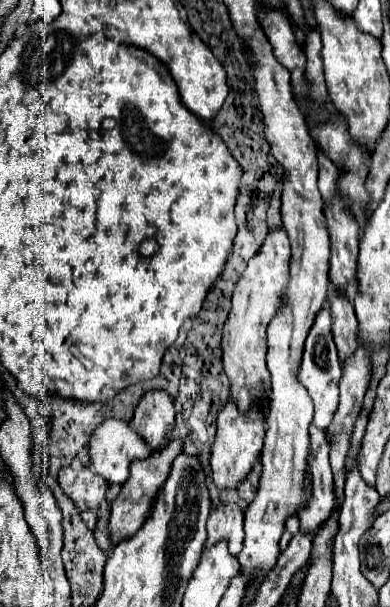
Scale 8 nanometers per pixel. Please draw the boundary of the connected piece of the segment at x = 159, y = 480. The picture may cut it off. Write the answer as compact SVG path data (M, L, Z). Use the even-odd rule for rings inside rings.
M170 441L166 443L162 449L158 449L158 453L152 453L150 457L142 459L142 461L134 461L130 465L130 477L128 481L122 485L120 493L116 495L116 499L110 503L110 521L108 521L108 537L110 537L110 545L118 545L122 539L132 537L132 533L136 533L142 523L146 521L152 501L156 497L156 493L160 491L160 487L164 485L170 465L176 459L176 455L182 453L182 441Z

